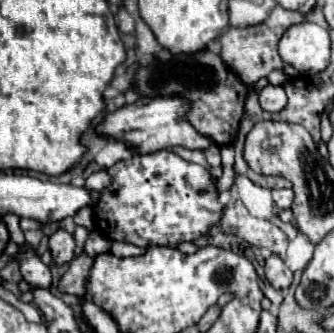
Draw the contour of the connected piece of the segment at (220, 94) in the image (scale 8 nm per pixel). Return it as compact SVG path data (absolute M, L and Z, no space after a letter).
M162 49L154 61L150 65L140 65L134 73L134 83L130 87L132 91L138 93L138 97L182 97L188 101L190 109L186 111L186 121L204 137L208 137L212 143L216 143L218 147L230 145L236 139L238 133L238 125L240 119L244 115L244 101L248 95L248 87L238 79L238 75L234 75L226 63L222 63L218 53L212 53L210 49L202 49L196 53L180 53L174 55L168 49Z

